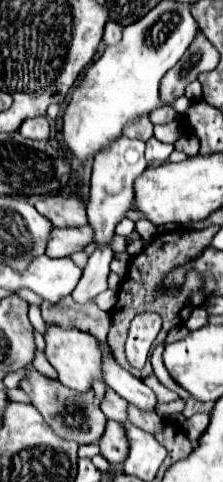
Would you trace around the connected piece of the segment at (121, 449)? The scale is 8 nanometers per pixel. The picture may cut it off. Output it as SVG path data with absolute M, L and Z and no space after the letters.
M108 420L104 436L100 438L98 446L100 446L100 454L110 464L120 464L124 460L124 456L128 454L128 440L126 440L126 432L124 432L122 424Z

